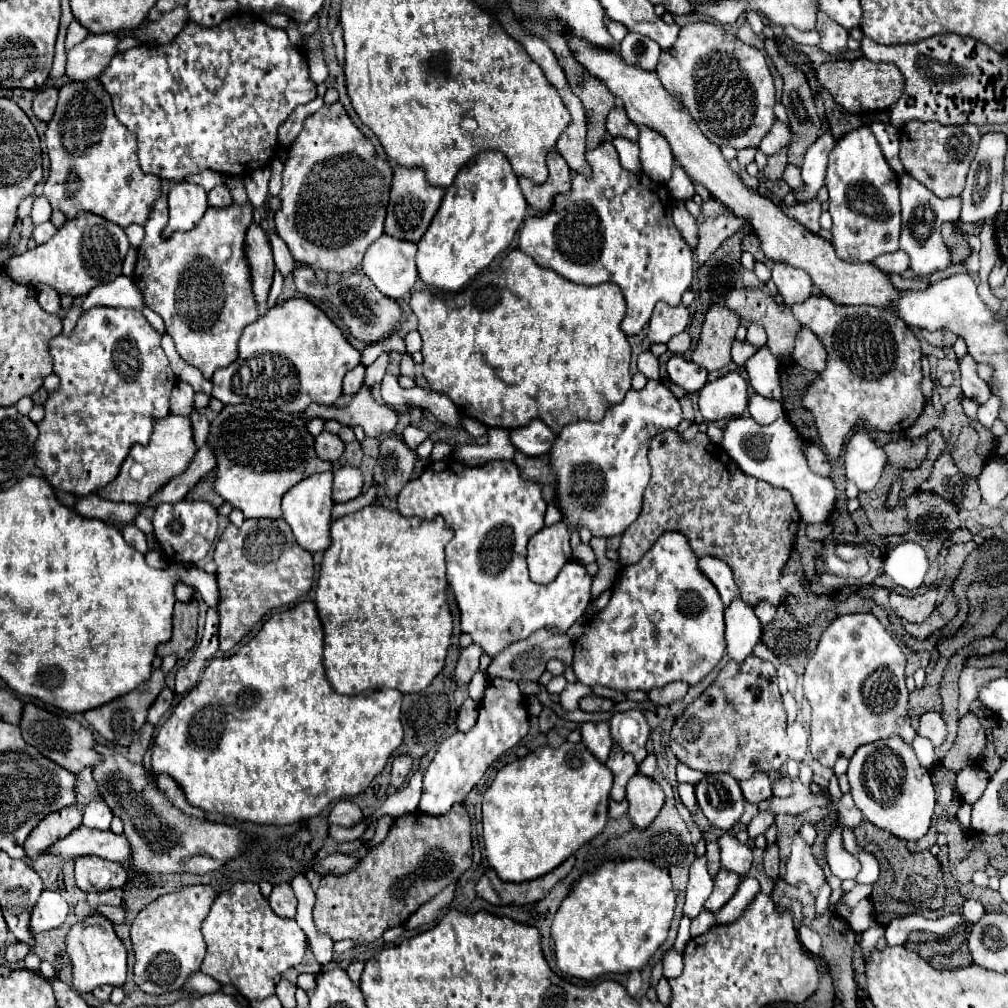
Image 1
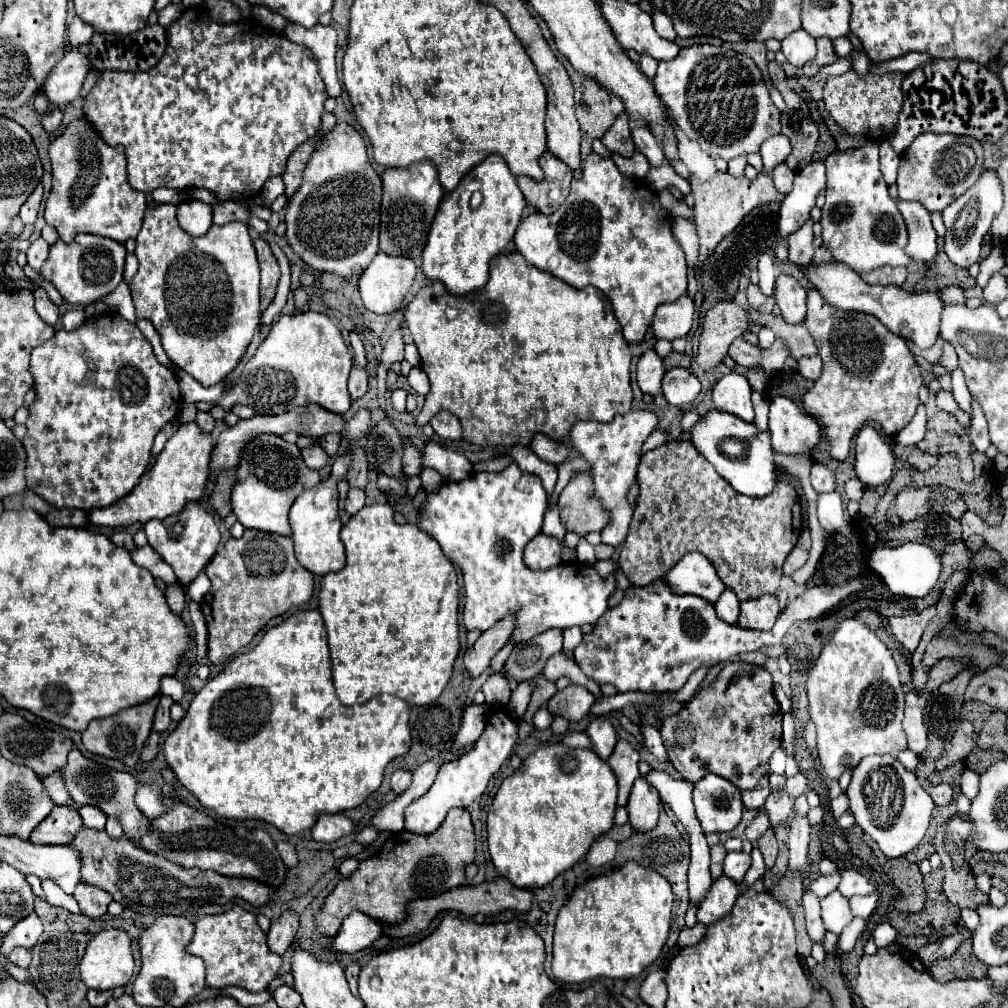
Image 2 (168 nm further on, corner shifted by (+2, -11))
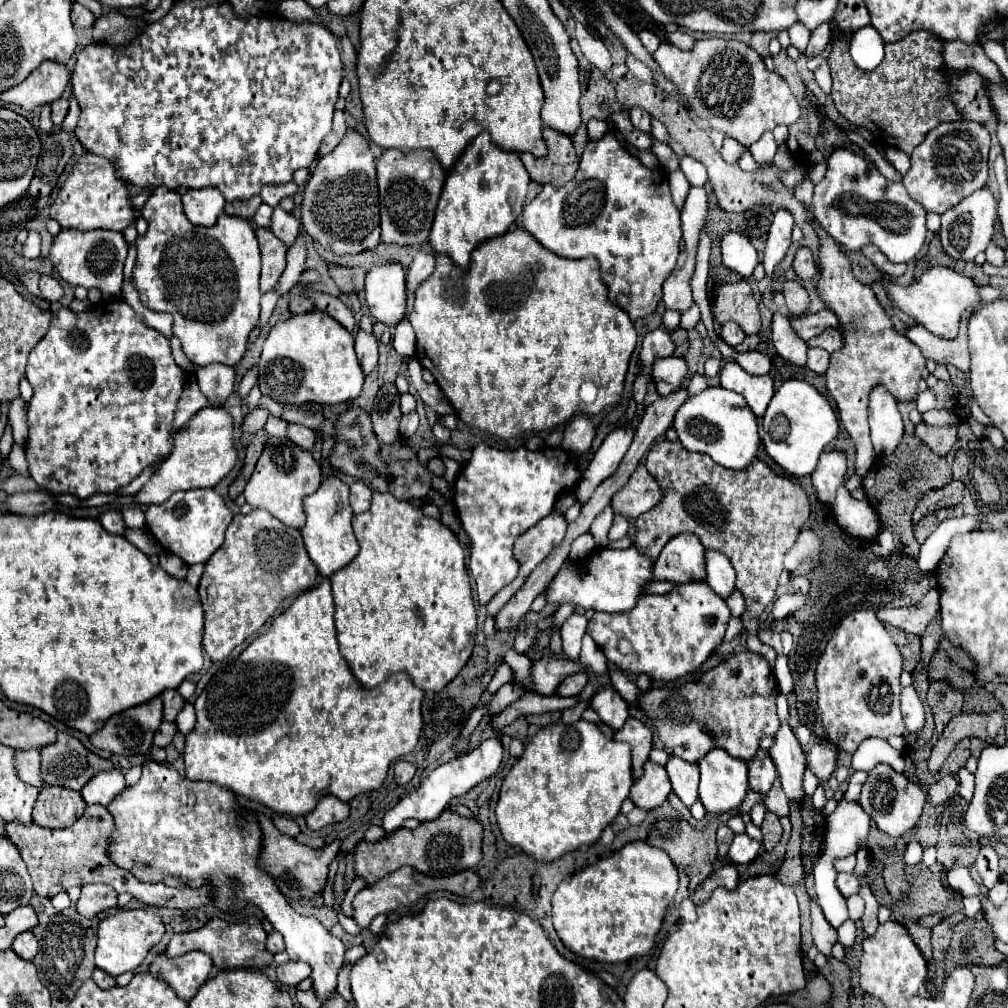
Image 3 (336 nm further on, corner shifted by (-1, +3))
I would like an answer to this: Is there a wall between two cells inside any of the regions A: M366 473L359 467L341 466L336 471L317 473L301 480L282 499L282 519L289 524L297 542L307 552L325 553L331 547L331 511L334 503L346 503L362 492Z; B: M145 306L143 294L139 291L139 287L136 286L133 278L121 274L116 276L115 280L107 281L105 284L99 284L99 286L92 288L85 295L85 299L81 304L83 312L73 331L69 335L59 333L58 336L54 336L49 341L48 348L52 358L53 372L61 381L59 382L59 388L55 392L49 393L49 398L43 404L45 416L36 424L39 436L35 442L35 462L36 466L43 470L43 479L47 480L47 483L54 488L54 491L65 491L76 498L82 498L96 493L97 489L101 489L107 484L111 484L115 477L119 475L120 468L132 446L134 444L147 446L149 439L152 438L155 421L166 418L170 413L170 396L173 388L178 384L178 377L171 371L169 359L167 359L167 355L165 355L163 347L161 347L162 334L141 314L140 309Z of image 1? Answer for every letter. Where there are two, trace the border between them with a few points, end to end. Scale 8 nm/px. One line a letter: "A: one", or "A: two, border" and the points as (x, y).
A: two, border (334, 471), (331, 487), (331, 497), (334, 502)
B: two, border (139, 310), (129, 307), (94, 305), (83, 311)

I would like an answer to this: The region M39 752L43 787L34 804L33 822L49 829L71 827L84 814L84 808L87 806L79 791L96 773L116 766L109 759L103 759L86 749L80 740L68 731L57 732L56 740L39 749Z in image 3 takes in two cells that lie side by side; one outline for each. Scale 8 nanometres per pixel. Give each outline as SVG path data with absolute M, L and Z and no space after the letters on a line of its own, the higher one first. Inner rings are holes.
M68 731L57 732L56 740L39 749L39 752L43 786L59 786L79 792L96 773L116 767L109 759L103 759L86 749L80 740Z
M43 786L34 804L33 822L49 829L65 829L76 823L86 806L78 791Z

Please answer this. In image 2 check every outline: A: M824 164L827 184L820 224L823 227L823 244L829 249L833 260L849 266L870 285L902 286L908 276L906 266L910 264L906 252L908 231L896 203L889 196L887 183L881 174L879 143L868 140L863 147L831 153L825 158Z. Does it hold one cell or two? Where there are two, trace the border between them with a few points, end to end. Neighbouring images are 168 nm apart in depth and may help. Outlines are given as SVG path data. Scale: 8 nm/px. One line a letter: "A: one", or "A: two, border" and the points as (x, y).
A: two, border (905, 266), (884, 265), (860, 275)

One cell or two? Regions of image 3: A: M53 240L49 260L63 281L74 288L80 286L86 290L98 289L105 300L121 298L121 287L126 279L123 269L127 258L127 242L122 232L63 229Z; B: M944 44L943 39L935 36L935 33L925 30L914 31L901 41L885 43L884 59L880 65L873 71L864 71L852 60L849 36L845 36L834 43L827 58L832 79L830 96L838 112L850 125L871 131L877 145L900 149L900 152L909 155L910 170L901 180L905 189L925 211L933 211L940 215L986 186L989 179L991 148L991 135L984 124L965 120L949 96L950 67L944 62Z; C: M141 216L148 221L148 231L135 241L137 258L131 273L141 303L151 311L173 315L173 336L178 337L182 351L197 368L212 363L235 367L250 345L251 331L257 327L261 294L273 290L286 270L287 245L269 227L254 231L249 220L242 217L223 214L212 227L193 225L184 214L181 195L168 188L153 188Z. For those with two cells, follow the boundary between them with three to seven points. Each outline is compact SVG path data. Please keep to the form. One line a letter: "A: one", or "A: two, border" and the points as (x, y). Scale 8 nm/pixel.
A: one
B: two, border (964, 119), (948, 121), (936, 126), (913, 149), (910, 156)
C: two, border (255, 231), (254, 235), (260, 253), (258, 285), (261, 293)

